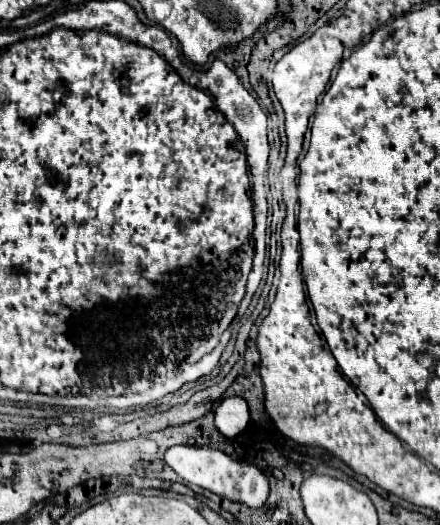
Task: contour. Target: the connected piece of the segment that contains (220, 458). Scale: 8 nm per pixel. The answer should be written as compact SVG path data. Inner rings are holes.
M175 445L175 447L167 449L165 461L167 461L167 465L173 465L173 471L179 473L181 477L185 477L185 481L189 481L197 487L205 487L207 491L213 491L215 495L227 497L229 501L245 503L247 507L259 509L259 507L265 505L265 501L269 497L267 475L259 467L255 467L253 463L231 459L223 451L217 451L217 449L211 449L211 447Z

